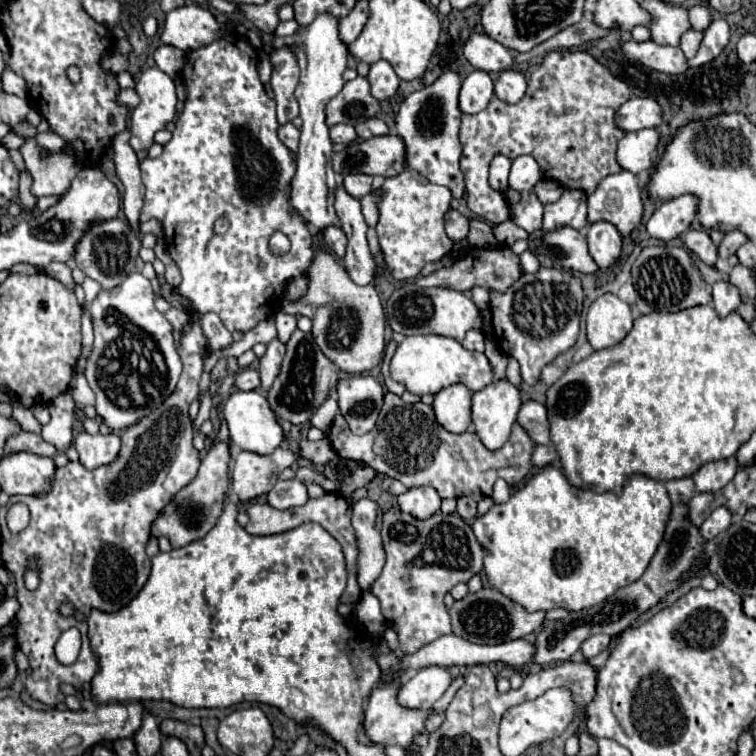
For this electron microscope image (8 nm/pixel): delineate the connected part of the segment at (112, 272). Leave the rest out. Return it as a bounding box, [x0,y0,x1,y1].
[76,218,140,288]

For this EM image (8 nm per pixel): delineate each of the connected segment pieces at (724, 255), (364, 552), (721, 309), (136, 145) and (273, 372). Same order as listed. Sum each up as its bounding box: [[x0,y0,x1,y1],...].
[[718,230,748,260],[352,500,386,590],[712,282,742,318],[130,66,176,152],[260,338,286,390]]

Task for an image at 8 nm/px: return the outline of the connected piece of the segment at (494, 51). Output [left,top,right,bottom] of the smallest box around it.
[464,34,514,72]

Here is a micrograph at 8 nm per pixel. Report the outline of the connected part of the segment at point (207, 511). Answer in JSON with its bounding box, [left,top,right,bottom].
[152,446,230,548]

